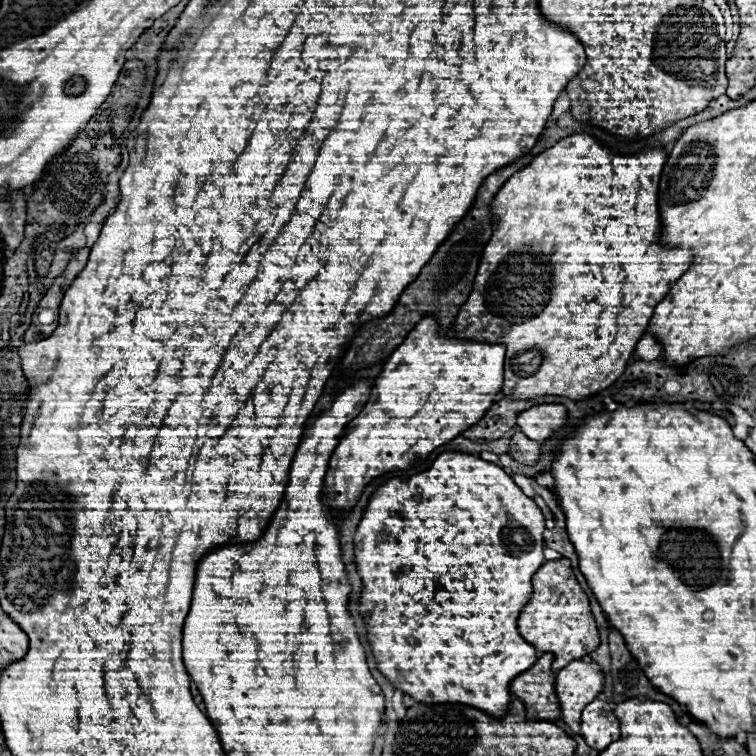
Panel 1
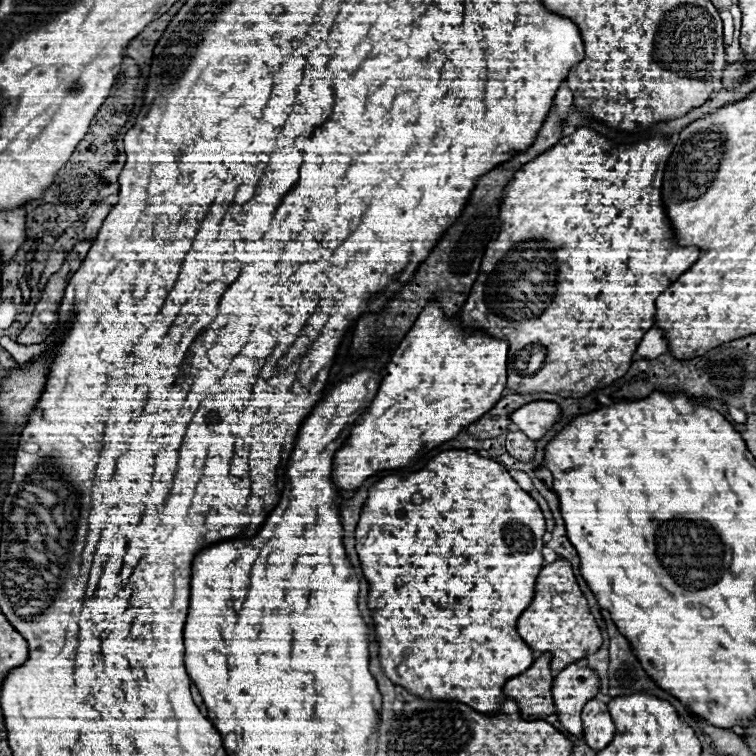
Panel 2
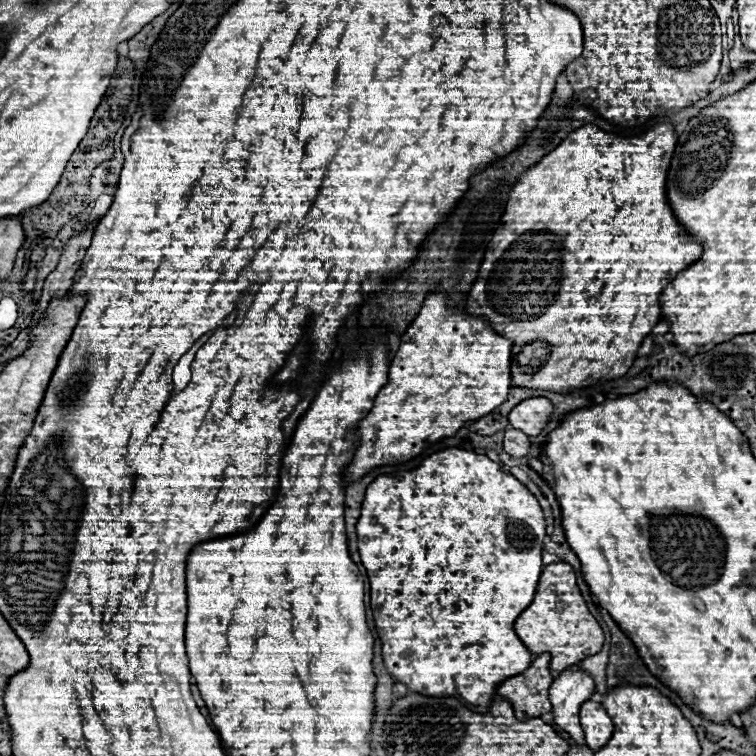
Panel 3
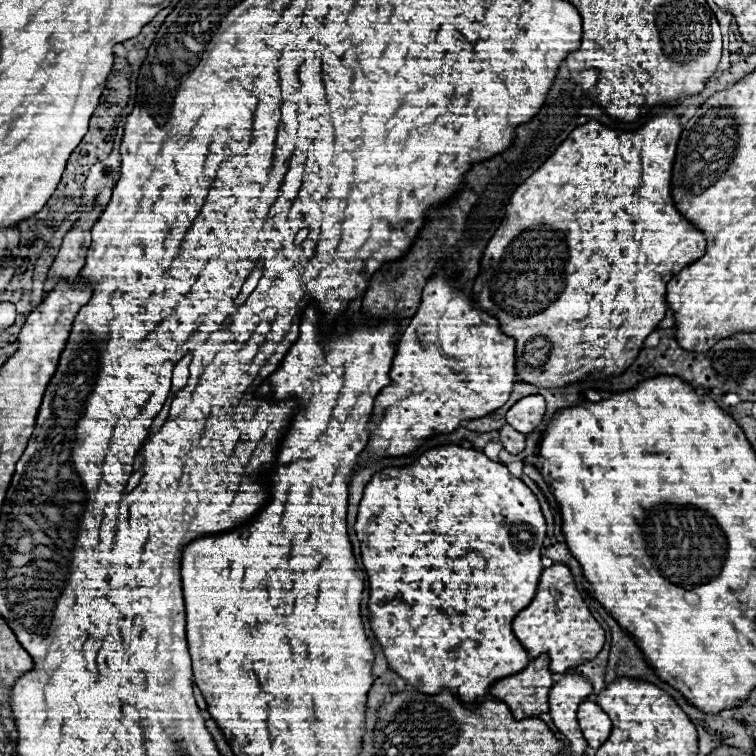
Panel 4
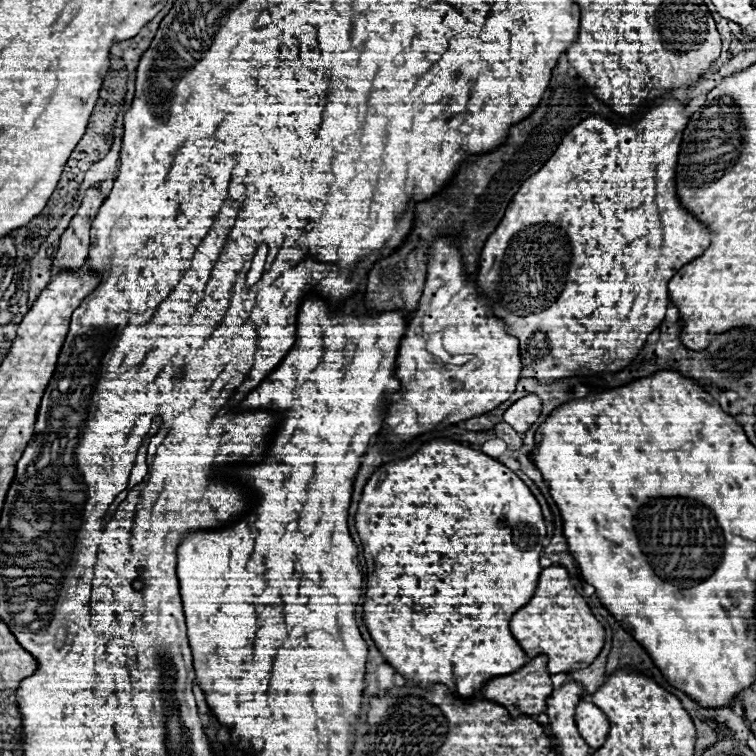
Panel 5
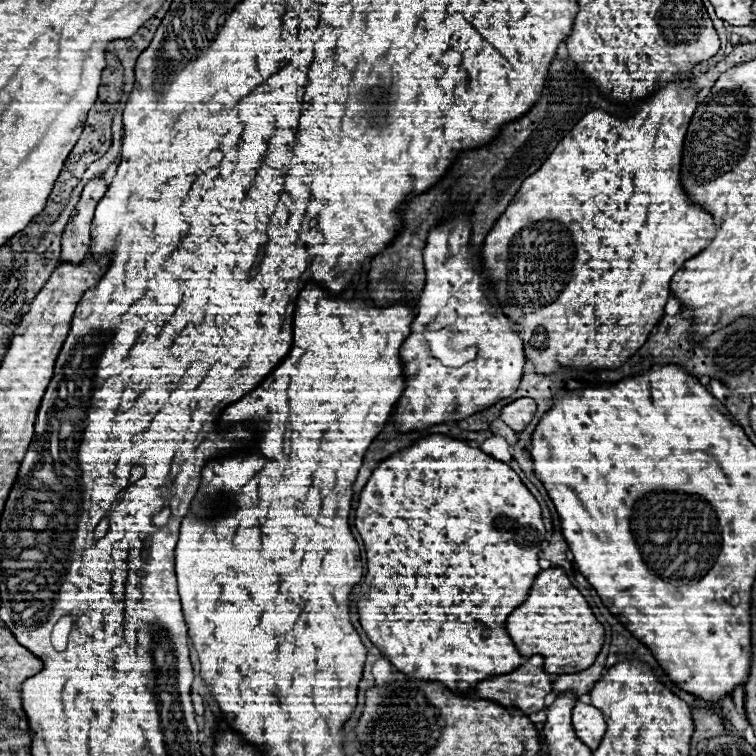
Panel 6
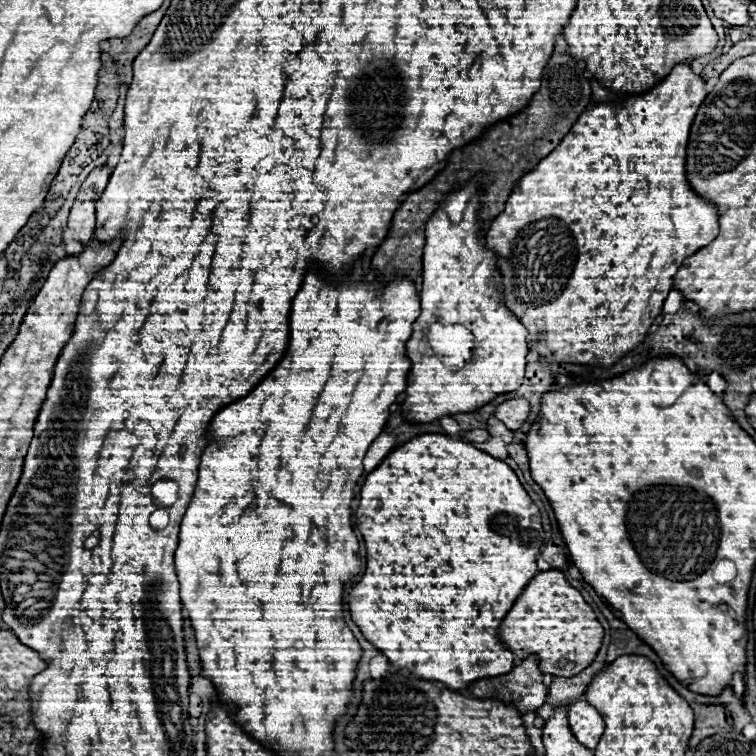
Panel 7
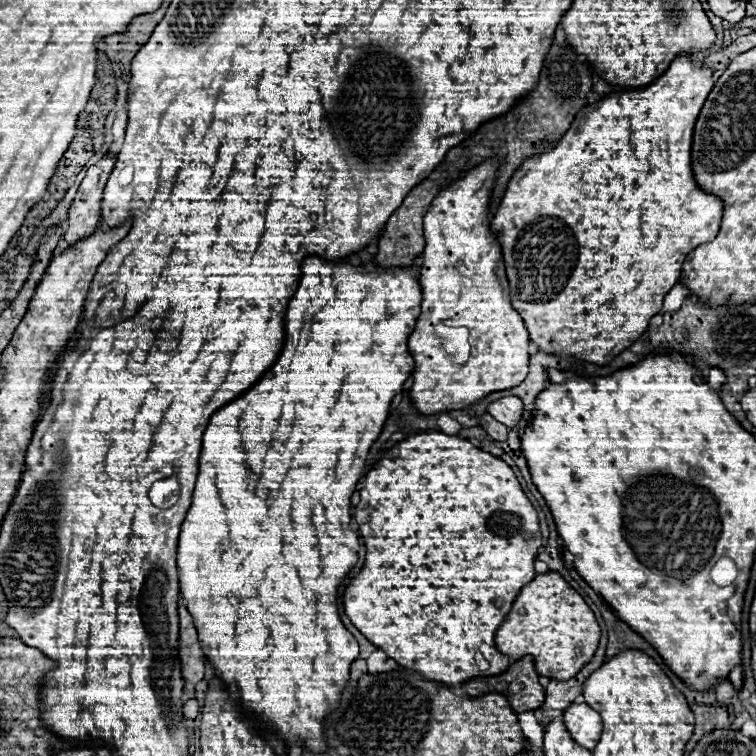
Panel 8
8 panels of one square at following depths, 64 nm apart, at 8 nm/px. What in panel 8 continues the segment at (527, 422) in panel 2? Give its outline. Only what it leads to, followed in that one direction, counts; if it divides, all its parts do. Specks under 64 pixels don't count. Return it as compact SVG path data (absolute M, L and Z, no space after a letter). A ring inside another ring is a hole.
M504 396L492 404L488 404L486 412L490 416L494 416L494 420L506 424L508 428L514 428L524 412L524 406L522 406L522 400L516 398L516 396Z

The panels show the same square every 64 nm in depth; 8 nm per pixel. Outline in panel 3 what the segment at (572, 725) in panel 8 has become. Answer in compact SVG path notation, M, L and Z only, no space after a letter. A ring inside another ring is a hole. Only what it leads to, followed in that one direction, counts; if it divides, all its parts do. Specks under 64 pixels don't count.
M588 700L580 706L580 724L586 734L586 746L592 750L602 748L612 736L612 720L600 702Z

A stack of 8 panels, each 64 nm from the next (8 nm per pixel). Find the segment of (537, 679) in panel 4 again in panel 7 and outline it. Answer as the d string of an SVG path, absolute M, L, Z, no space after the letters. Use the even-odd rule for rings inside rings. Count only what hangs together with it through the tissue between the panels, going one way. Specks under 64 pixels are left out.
M528 656L514 670L502 676L480 678L468 686L474 698L500 698L506 704L514 704L520 714L536 712L548 694L548 686L542 682L542 672L538 668L538 656Z

